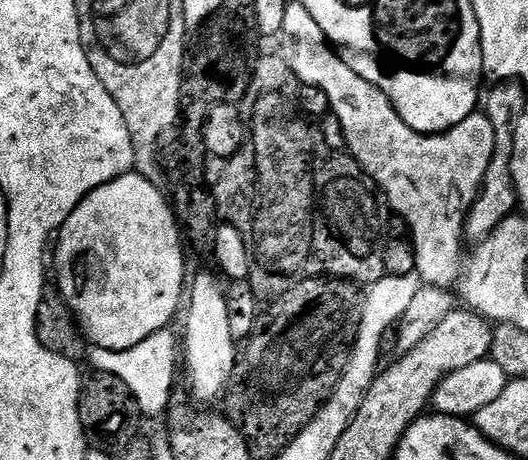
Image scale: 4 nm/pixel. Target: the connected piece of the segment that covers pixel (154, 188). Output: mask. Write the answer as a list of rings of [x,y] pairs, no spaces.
[[[131,173],[121,175],[111,180],[110,184],[98,191],[93,198],[87,195],[78,202],[76,209],[68,217],[68,221],[62,227],[56,236],[56,246],[54,251],[54,263],[52,259],[52,271],[58,274],[58,284],[56,290],[62,299],[70,306],[70,312],[74,315],[74,320],[78,322],[78,330],[93,346],[103,347],[112,351],[126,351],[134,345],[139,345],[146,337],[157,331],[165,331],[171,326],[170,322],[174,319],[174,314],[178,311],[178,302],[183,302],[184,288],[188,283],[188,274],[186,275],[186,259],[182,256],[182,247],[184,251],[184,239],[180,234],[180,224],[176,218],[175,212],[166,204],[166,199],[161,195],[159,184],[149,183],[143,175]]]

